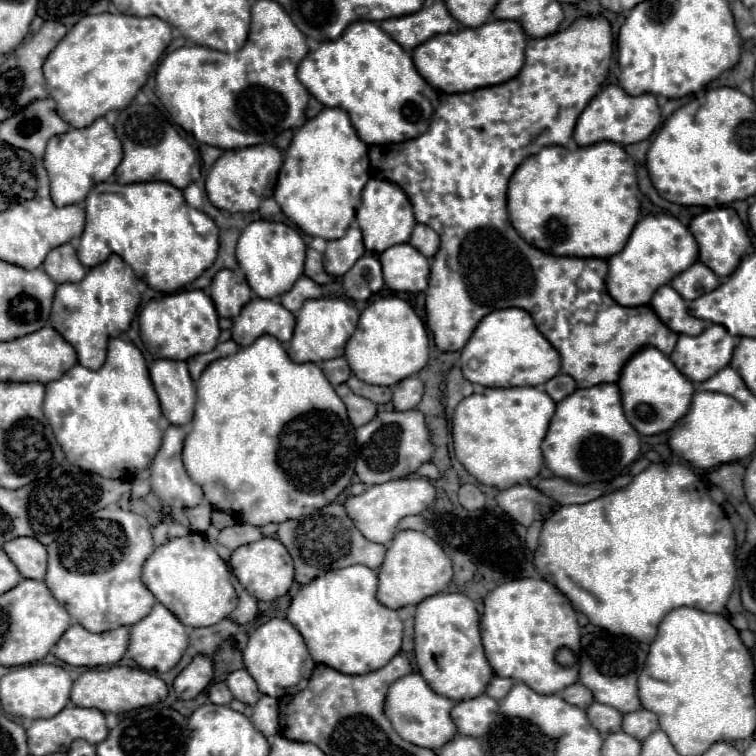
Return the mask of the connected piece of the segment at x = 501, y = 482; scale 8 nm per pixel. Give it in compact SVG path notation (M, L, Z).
M511 387L511 389L485 389L483 393L473 393L465 397L453 413L453 447L455 457L463 463L463 467L483 485L507 489L519 483L525 483L541 471L543 455L541 441L547 433L549 421L555 413L555 401L537 387Z

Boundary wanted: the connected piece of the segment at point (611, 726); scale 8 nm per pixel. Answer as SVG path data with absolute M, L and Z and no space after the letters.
M591 703L591 707L587 709L587 717L591 721L591 725L601 733L601 735L609 735L609 733L615 733L621 729L621 719L623 715L609 707L609 705L603 705L603 703Z

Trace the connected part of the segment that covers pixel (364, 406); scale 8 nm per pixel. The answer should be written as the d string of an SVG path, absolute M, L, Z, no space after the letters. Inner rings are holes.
M345 383L337 387L337 393L343 399L343 403L347 407L347 413L349 413L349 419L355 427L361 427L363 423L369 423L375 417L377 405L371 403L369 399L363 399L363 397L355 395Z

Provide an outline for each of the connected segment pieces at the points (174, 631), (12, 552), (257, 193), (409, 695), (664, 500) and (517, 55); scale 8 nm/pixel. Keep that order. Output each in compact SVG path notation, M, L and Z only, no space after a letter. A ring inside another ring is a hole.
M157 603L153 607L153 611L145 619L141 619L135 625L131 625L131 637L129 637L127 655L141 669L165 673L165 671L169 671L171 667L175 667L179 663L179 659L183 657L187 645L189 645L189 639L187 639L183 623L167 607L163 607L161 603Z
M17 537L3 545L3 551L27 579L43 579L47 569L47 549L37 539Z
M253 145L253 147L245 147L245 149L231 149L225 151L215 165L211 167L209 175L207 175L207 195L209 201L223 211L231 211L231 213L251 213L257 211L261 199L265 197L266 189L273 181L274 177L279 174L279 167L283 165L283 155L279 149L275 149L273 145Z
M409 673L401 679L397 679L387 693L385 701L385 715L399 733L401 739L407 743L413 743L417 747L427 747L427 749L439 749L447 741L455 737L455 723L451 721L449 713L451 707L455 705L453 699L447 699L443 695L437 695L419 673Z
M653 463L633 477L627 487L605 493L585 505L565 505L547 519L539 535L535 565L593 625L651 643L659 621L675 607L685 605L709 613L725 613L735 585L735 535L725 511L711 501L707 483L699 475L683 465Z
M489 21L475 29L435 35L435 39L413 49L413 63L433 89L443 93L465 93L479 87L499 85L515 77L523 67L525 43L527 37L517 21Z

